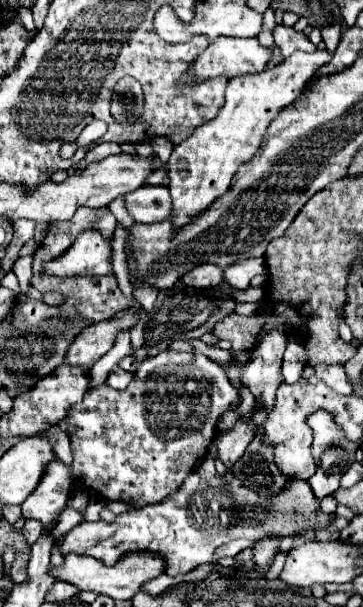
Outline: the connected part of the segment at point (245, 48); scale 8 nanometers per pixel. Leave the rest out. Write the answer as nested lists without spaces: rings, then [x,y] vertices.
[[[218,36],[192,64],[192,70],[184,82],[194,82],[196,78],[214,78],[220,74],[236,76],[246,72],[264,70],[270,62],[272,50],[262,46],[258,38],[232,38]]]

